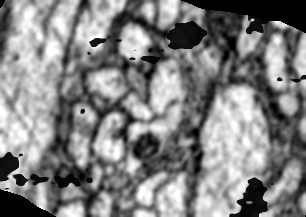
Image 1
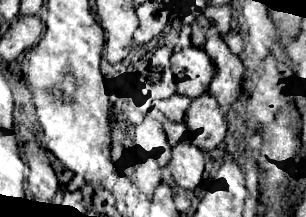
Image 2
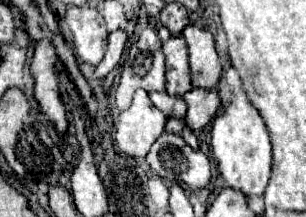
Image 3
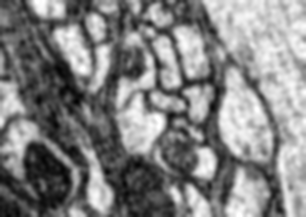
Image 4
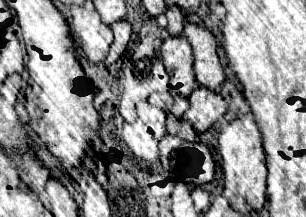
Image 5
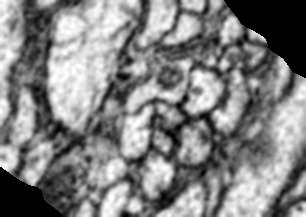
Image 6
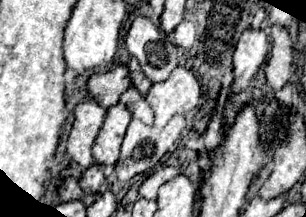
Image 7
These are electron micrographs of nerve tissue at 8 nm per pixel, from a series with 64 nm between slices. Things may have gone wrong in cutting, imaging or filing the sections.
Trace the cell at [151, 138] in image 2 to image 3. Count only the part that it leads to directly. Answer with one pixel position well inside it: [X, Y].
[138, 128]

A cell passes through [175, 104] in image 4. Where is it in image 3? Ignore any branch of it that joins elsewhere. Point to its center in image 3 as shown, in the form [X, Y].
[175, 108]

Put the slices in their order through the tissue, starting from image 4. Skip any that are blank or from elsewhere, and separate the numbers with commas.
4, 3, 7, 5, 1, 6, 2

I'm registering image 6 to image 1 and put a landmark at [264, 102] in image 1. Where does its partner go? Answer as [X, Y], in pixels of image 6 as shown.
[44, 85]

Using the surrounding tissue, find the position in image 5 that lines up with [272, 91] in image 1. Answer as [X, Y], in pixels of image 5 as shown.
[54, 176]

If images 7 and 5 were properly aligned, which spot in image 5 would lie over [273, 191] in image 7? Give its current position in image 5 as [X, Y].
[8, 91]

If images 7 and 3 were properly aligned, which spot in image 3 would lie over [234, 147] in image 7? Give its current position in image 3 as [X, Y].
[63, 112]

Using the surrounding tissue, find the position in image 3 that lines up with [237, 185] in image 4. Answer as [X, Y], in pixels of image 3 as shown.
[222, 199]

